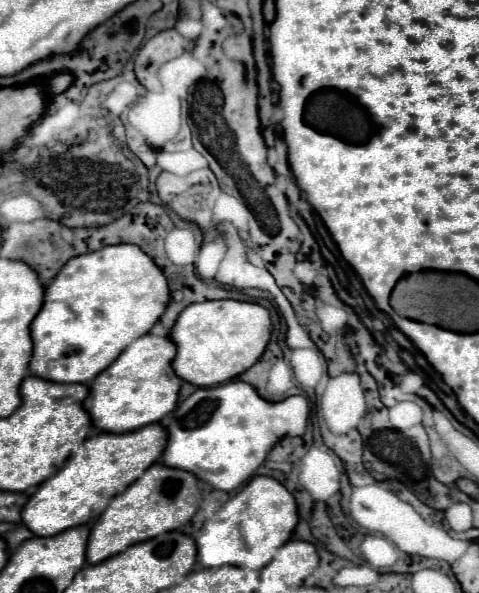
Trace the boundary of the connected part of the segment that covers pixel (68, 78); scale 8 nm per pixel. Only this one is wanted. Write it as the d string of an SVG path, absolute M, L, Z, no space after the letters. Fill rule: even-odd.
M58 73L48 81L48 85L50 85L52 93L62 93L72 85L72 75L70 73Z

